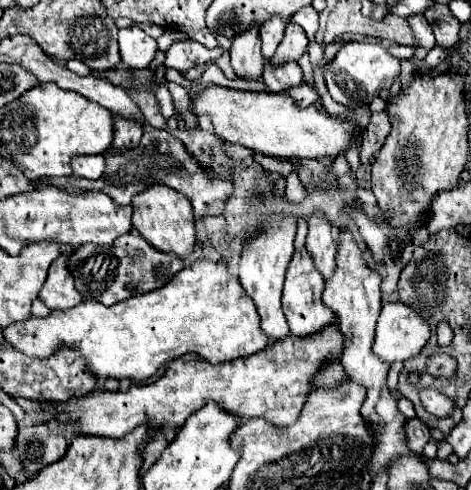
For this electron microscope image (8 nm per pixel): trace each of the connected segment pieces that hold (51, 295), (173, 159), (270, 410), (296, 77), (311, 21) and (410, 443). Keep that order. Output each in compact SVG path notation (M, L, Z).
M59 255L59 259L51 263L47 281L39 291L39 299L51 311L65 311L83 301L83 297L77 293L73 285L73 275L69 271L69 255Z
M145 129L139 147L135 147L133 151L121 151L119 155L115 155L113 151L107 151L105 153L105 171L101 175L101 179L97 179L97 181L85 181L75 175L69 175L69 177L43 179L43 185L65 187L67 191L75 191L75 189L101 191L101 193L107 193L109 197L113 197L113 201L117 205L129 205L135 195L143 193L145 189L149 189L153 185L167 185L167 187L183 193L191 201L197 217L221 215L223 207L227 205L227 199L233 191L231 177L213 177L205 167L199 165L199 161L195 157L191 157L191 153L187 149L183 149L183 143L179 139L175 139L171 133L159 131L159 129Z
M335 321L331 327L327 327L327 331L321 331L319 335L307 335L307 339L299 339L297 335L287 335L287 339L275 341L265 351L259 351L255 355L241 357L235 361L217 363L217 365L211 365L205 359L199 359L199 355L195 355L195 353L187 353L187 355L175 359L169 365L169 369L165 371L165 375L151 385L131 385L127 393L119 393L119 391L107 393L107 391L95 389L87 397L71 399L69 403L59 403L57 405L59 407L57 419L59 421L73 421L73 425L79 433L117 439L117 437L127 435L129 431L133 431L141 423L149 423L151 427L179 429L191 413L201 409L209 399L215 399L225 411L231 411L231 413L239 415L241 419L265 417L277 427L289 427L297 421L297 417L303 409L303 403L307 401L307 395L315 389L315 387L311 387L311 375L315 375L315 371L319 371L319 367L323 367L323 363L327 363L327 359L331 359L331 355L335 355L335 359L339 359L341 353L343 353L343 333L339 331Z
M265 59L263 61L263 79L265 79L265 85L277 93L277 91L285 91L293 85L299 85L303 81L303 71L297 61L281 63L279 67L275 67L271 63L271 59Z
M313 5L301 7L301 9L291 17L291 21L293 21L293 23L297 23L297 25L301 25L301 27L305 29L305 33L307 33L307 37L309 37L309 39L311 39L311 37L315 37L317 29L319 29L319 13L315 11L315 7L313 7Z
M413 419L413 421L407 421L405 423L405 443L407 443L407 449L421 455L423 453L423 447L427 441L431 441L431 429L419 421L419 419Z

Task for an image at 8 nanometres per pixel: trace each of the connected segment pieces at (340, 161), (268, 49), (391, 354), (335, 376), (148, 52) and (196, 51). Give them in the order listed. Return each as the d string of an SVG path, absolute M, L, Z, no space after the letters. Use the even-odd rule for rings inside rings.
M343 155L335 158L333 161L332 167L328 170L328 173L331 173L331 178L338 178L339 176L344 175L350 166Z
M269 19L267 23L263 23L261 27L261 43L263 43L263 55L265 57L273 57L277 43L283 39L283 31L285 25L281 19Z
M385 303L377 319L373 353L385 363L415 357L429 341L429 325L405 303Z
M329 363L325 369L321 369L315 377L313 377L313 385L315 387L335 387L345 379L343 367L341 363Z
M139 25L119 29L121 63L129 69L145 69L155 59L157 43Z
M181 41L181 43L173 43L169 47L169 51L165 53L165 65L167 67L173 67L177 71L187 71L195 65L201 65L201 63L207 63L207 61L213 61L217 59L219 55L223 53L221 47L213 47L213 49L207 49L203 47L201 43L195 43L195 41Z

